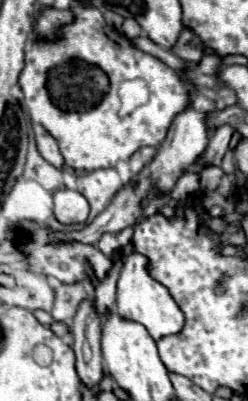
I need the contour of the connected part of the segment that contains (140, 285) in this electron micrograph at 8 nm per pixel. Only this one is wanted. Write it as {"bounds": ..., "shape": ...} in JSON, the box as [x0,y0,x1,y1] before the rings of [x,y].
{"bounds":[116,253,184,341],"shape":[[[130,253],[124,257],[124,265],[118,277],[118,293],[116,293],[116,313],[126,321],[136,321],[144,325],[154,341],[166,335],[180,333],[184,327],[184,315],[170,297],[168,289],[154,281],[146,271],[148,259],[140,253]]]}

